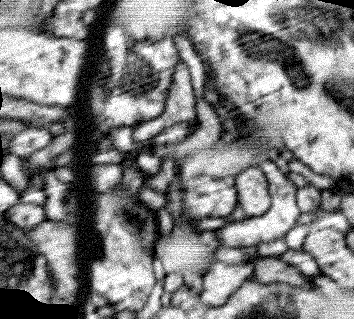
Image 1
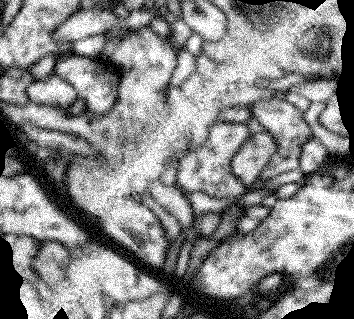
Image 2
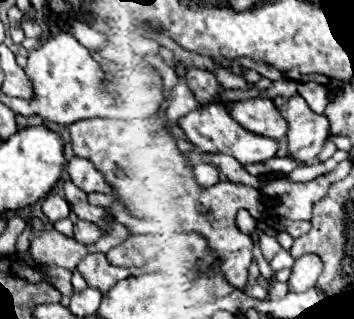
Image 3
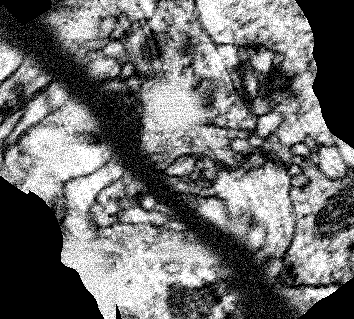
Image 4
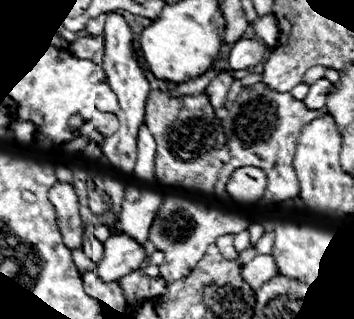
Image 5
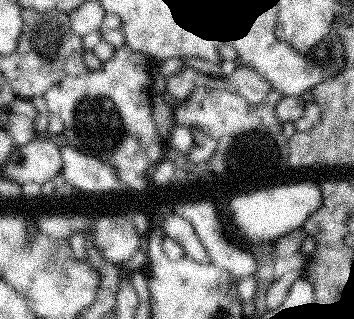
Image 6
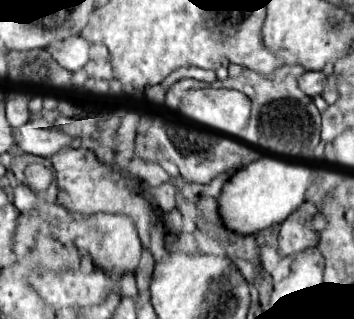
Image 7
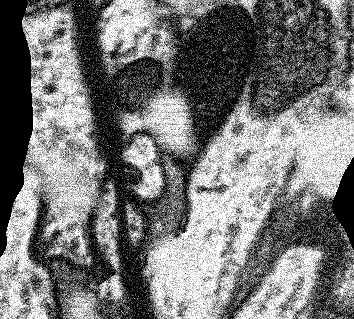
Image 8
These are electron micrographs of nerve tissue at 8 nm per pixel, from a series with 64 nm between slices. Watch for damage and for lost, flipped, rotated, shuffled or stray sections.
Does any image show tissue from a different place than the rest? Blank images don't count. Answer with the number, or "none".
8

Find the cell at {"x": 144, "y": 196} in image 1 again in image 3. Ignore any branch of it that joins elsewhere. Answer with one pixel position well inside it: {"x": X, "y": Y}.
{"x": 207, "y": 174}

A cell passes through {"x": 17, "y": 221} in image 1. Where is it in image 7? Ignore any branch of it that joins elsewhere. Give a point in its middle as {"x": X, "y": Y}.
{"x": 309, "y": 83}

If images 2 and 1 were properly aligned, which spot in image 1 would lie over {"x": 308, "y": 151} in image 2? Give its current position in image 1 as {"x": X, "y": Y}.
{"x": 304, "y": 203}

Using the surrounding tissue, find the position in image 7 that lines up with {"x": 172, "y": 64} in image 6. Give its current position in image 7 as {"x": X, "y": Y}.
{"x": 167, "y": 83}

